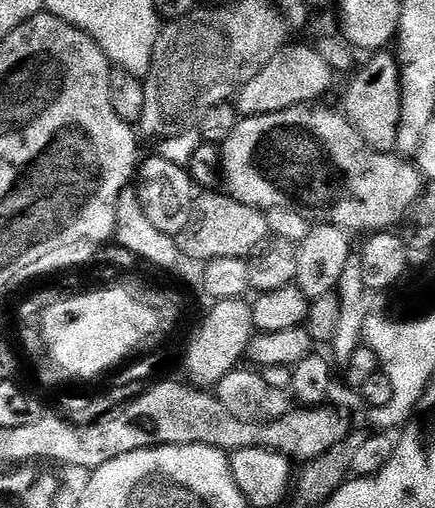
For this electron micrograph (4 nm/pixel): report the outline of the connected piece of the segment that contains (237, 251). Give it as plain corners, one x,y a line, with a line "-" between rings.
207,189
196,194
189,222
185,229
181,229
177,242
184,260
196,259
199,265
206,265
215,259
247,259
254,256
268,242
266,239
270,235
267,216
259,208
245,205
222,190

